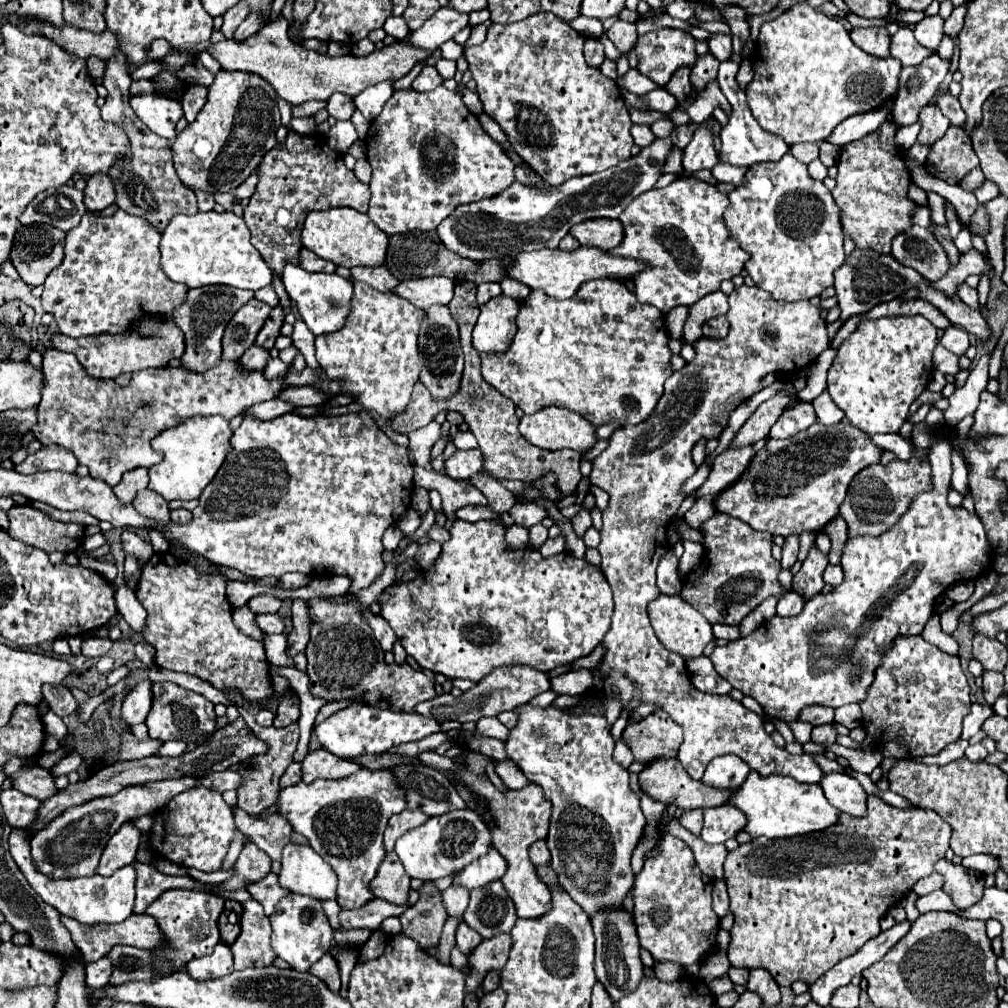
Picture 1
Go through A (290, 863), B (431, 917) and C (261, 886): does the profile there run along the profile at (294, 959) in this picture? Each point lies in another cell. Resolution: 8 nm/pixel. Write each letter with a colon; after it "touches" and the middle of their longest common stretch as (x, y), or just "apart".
A: touches (306, 895)
B: apart
C: touches (277, 902)

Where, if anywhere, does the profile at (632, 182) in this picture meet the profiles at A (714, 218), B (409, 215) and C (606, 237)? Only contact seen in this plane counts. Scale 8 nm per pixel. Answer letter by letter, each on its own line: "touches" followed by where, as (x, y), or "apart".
A: touches (632, 201)
B: touches (471, 202)
C: touches (591, 218)

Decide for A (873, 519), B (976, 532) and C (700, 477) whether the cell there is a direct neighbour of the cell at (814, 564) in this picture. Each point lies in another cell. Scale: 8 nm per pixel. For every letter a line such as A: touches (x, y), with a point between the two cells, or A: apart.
A: apart
B: touches (813, 596)
C: apart

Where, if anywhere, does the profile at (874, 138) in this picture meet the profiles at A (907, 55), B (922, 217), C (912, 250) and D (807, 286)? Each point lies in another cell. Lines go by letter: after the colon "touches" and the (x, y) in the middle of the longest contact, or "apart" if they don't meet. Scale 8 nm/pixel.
A: apart
B: touches (914, 214)
C: touches (896, 235)
D: touches (839, 213)

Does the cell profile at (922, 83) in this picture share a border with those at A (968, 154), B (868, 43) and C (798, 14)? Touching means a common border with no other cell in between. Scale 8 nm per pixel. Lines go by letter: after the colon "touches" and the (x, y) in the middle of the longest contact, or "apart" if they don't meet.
A: apart
B: apart
C: touches (898, 83)

